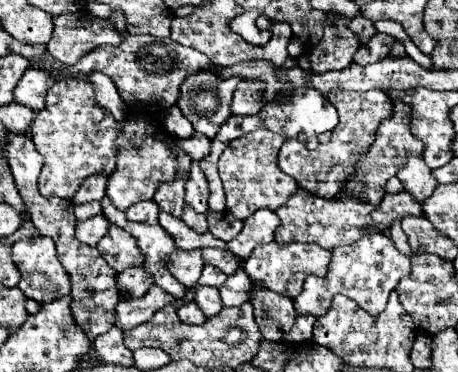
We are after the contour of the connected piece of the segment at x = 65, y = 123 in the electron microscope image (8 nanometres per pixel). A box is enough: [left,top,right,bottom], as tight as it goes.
[31,78,119,200]

